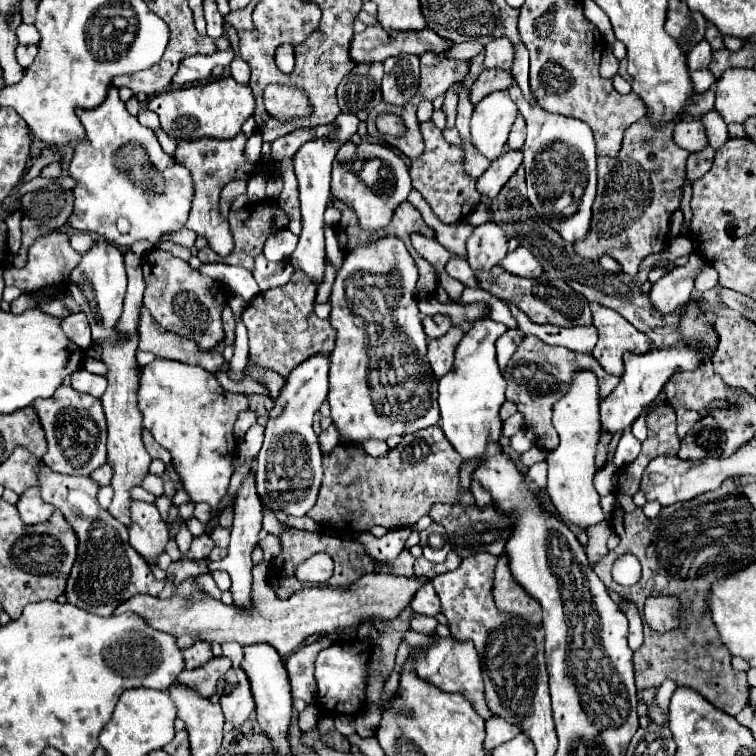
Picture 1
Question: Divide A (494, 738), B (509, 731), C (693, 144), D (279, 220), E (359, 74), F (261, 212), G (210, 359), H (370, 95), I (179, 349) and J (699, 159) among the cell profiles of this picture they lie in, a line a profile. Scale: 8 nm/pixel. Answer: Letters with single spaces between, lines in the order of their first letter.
A B
C
D F
E H
G I
J

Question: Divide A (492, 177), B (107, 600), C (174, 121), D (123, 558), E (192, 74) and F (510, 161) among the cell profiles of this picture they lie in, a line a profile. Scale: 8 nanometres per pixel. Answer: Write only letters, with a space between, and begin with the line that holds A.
A F
B D
C
E

